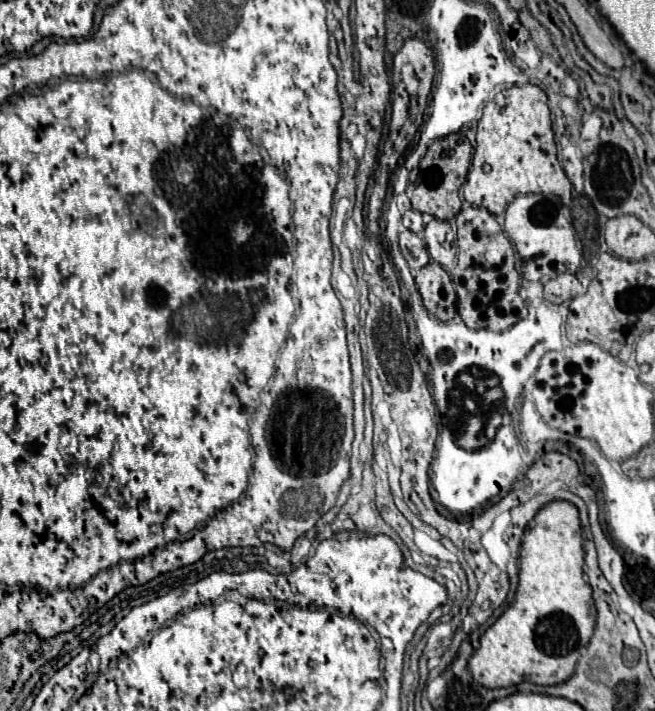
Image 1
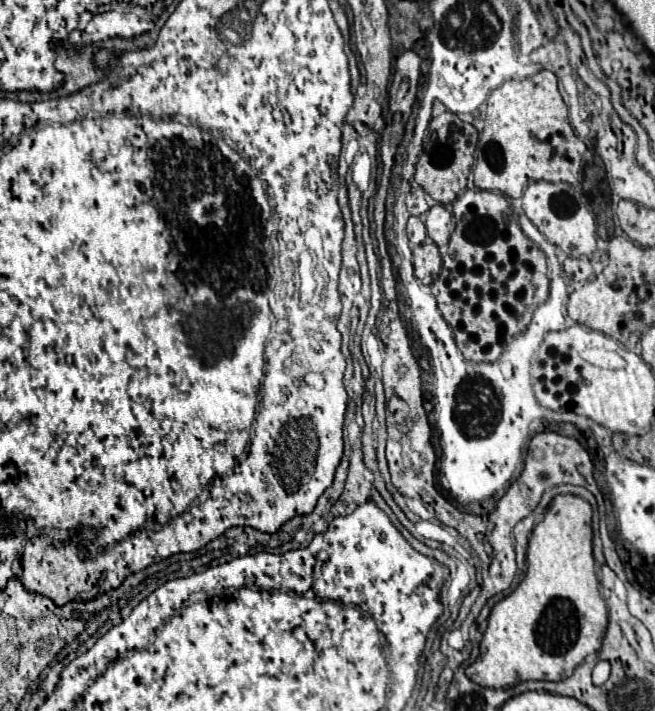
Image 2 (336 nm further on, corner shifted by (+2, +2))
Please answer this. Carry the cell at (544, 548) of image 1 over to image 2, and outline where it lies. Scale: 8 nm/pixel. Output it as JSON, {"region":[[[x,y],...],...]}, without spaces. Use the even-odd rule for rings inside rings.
{"region":[[[557,496],[545,520],[535,526],[527,548],[527,574],[523,582],[491,608],[489,626],[481,640],[481,654],[465,674],[479,686],[485,688],[509,688],[519,680],[565,680],[585,660],[585,656],[599,652],[605,628],[607,628],[607,606],[599,594],[599,580],[595,574],[593,558],[593,528],[591,528],[591,504],[579,496]]]}

